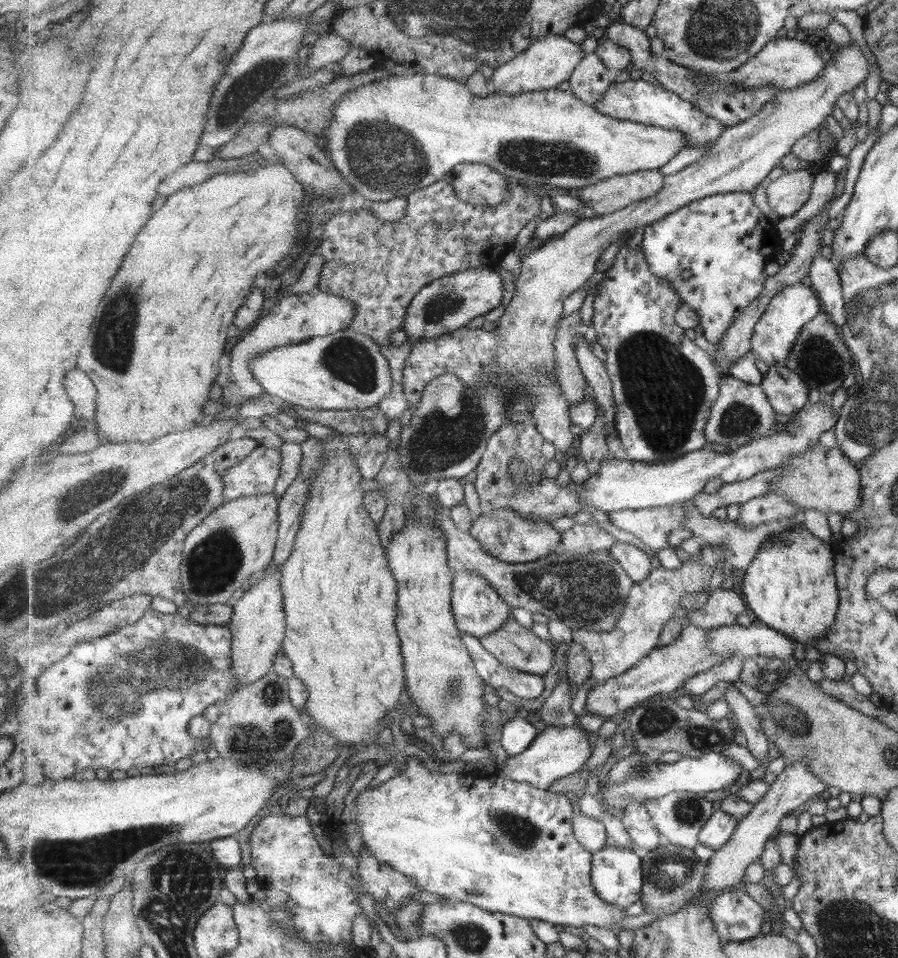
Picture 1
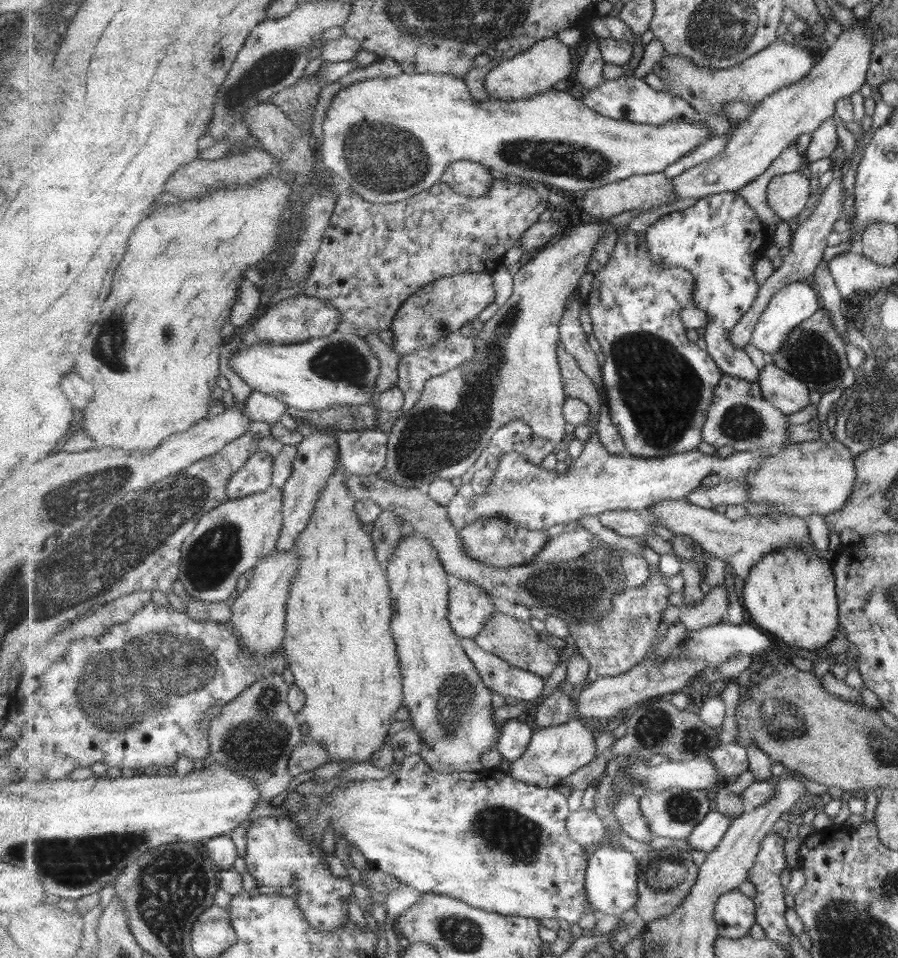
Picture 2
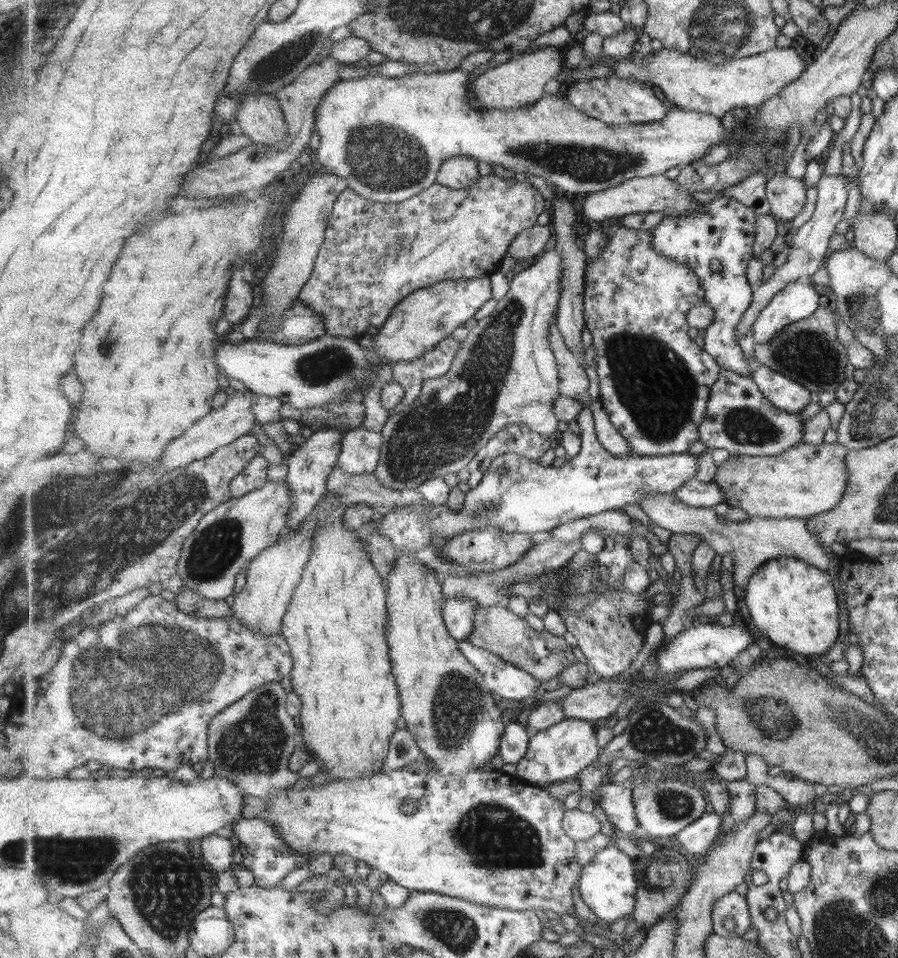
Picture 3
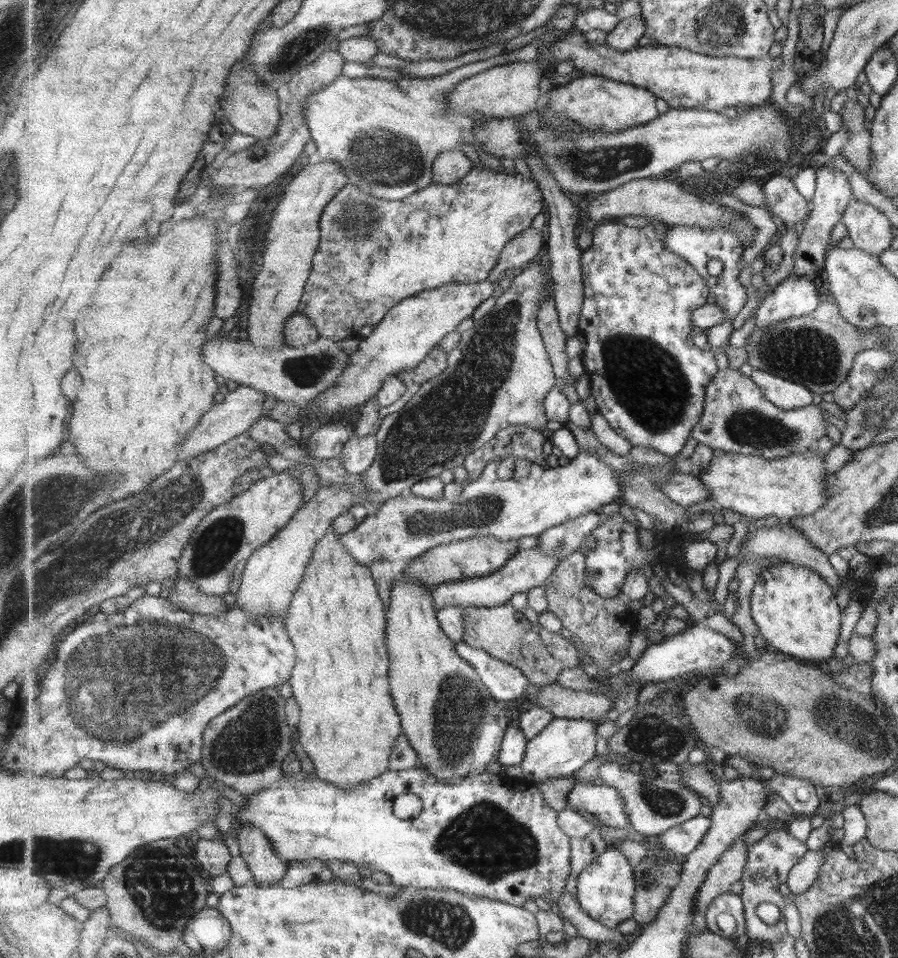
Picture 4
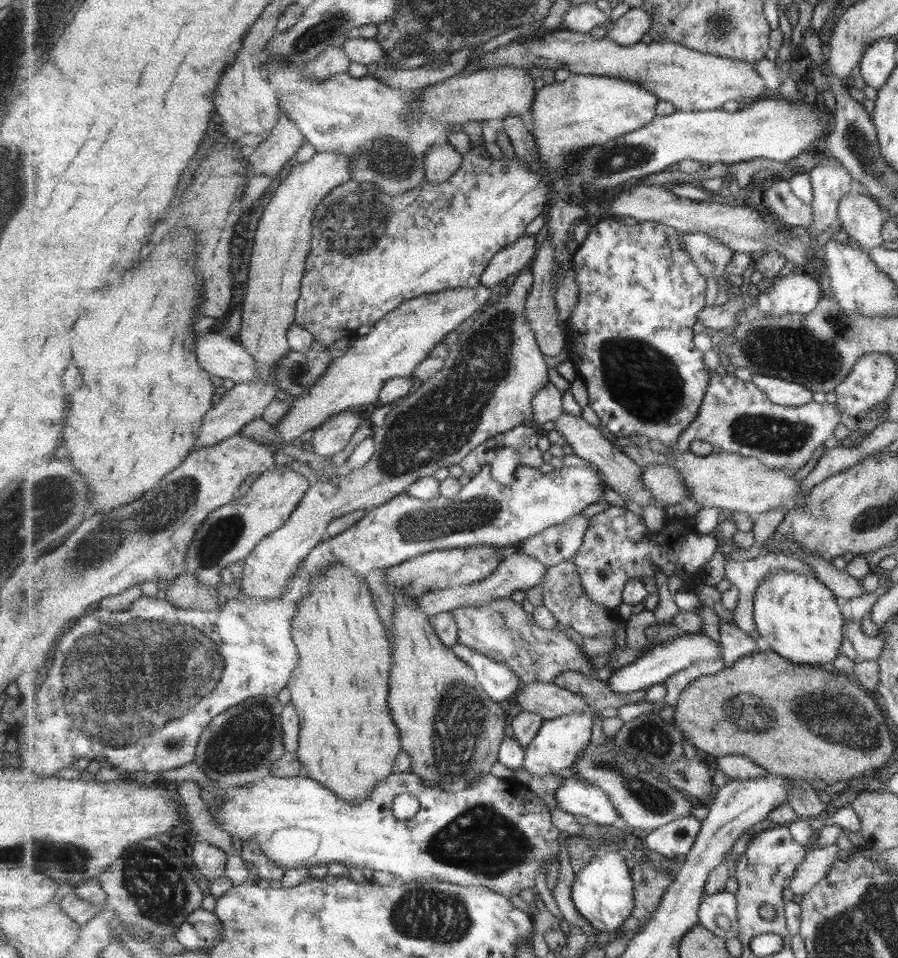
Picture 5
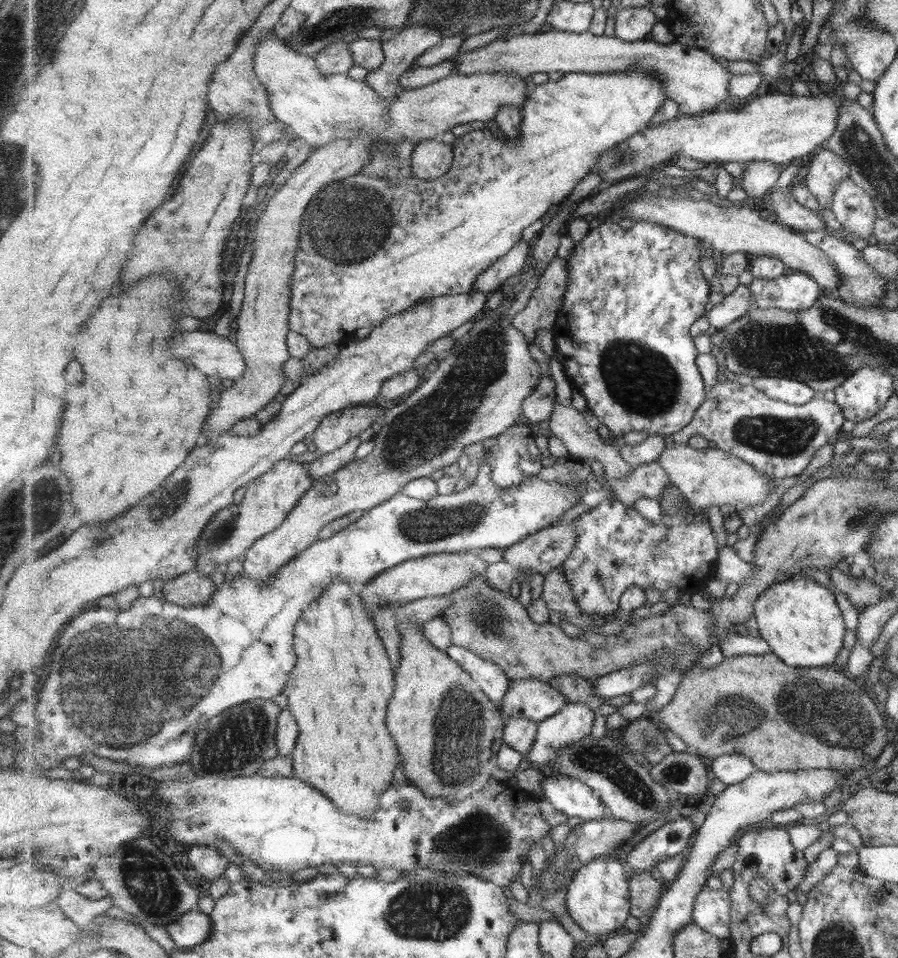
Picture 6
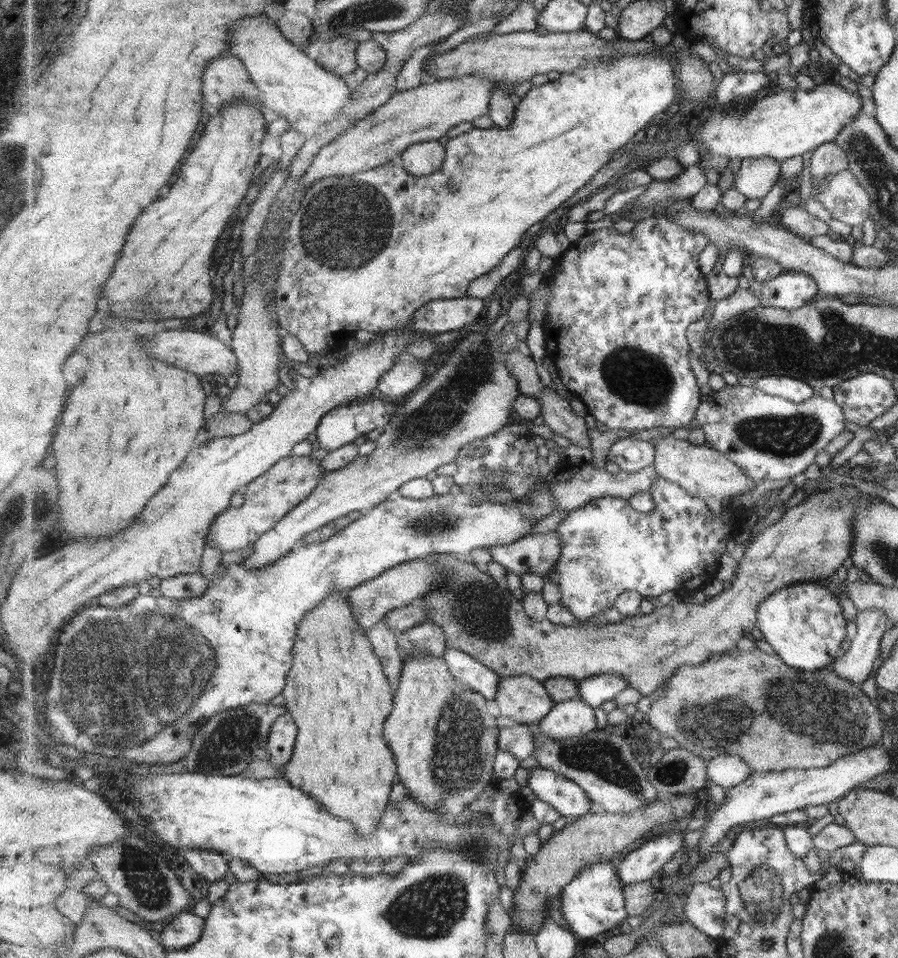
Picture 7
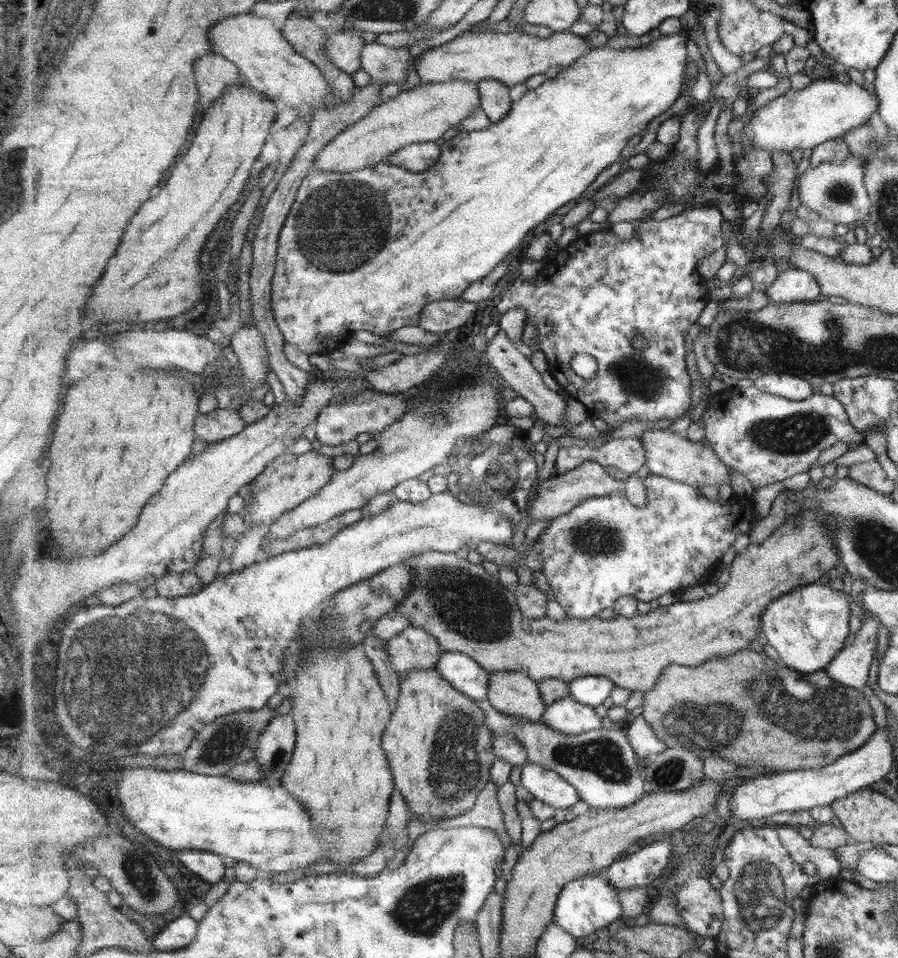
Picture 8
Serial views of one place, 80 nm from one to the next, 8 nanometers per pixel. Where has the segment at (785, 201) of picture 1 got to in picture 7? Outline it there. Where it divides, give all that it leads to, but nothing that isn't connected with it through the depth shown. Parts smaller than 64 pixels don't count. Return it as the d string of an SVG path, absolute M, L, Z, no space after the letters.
M788 207L781 209L780 213L780 224L799 236L814 237L827 234L828 227L825 222L809 214L804 207Z

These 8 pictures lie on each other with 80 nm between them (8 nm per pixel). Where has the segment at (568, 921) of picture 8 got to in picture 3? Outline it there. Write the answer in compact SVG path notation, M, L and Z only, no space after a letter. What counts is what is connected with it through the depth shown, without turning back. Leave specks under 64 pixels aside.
M615 844L605 847L591 864L584 867L578 888L582 900L592 909L598 919L609 924L632 916L636 909L638 877L635 860Z

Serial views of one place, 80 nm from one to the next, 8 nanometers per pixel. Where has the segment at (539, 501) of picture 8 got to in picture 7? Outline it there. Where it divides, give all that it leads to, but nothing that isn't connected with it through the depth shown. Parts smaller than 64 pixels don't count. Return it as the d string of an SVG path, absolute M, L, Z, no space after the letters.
M586 463L583 464L578 473L569 477L568 479L554 483L546 484L550 488L550 492L556 496L556 502L558 502L558 511L573 511L579 506L583 506L591 496L594 499L610 496L611 498L619 497L624 500L631 500L633 494L637 492L650 492L653 483L661 477L657 472L654 465L648 466L639 472L631 473L627 471L621 471L617 474L611 474L606 467L597 468L595 464Z

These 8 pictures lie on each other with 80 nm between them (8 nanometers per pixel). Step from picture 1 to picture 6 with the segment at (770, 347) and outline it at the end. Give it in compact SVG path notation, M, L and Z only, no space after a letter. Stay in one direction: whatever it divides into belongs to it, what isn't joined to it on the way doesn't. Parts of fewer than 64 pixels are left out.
M789 271L783 276L765 278L755 275L750 291L756 304L764 309L778 308L784 311L806 311L819 296L814 277L803 272Z

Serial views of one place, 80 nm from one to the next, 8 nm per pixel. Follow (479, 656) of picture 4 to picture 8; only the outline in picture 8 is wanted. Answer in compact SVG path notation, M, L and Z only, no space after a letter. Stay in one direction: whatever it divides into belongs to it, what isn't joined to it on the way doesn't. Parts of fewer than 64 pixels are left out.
M444 652L435 665L445 680L451 681L459 692L484 703L490 690L490 673L473 657L461 652Z

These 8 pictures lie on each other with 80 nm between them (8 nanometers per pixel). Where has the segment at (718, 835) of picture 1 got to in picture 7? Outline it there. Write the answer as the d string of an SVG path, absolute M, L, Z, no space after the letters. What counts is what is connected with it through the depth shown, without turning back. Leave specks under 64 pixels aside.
M669 829L626 854L618 866L622 883L635 884L646 880L657 881L663 866L683 848L683 833Z

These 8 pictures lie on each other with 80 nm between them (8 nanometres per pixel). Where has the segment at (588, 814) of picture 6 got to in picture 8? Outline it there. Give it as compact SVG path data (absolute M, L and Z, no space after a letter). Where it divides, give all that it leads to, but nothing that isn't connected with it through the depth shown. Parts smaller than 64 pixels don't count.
M526 764L522 770L521 782L535 799L555 809L571 809L581 800L575 786L567 782L558 772L541 765Z

